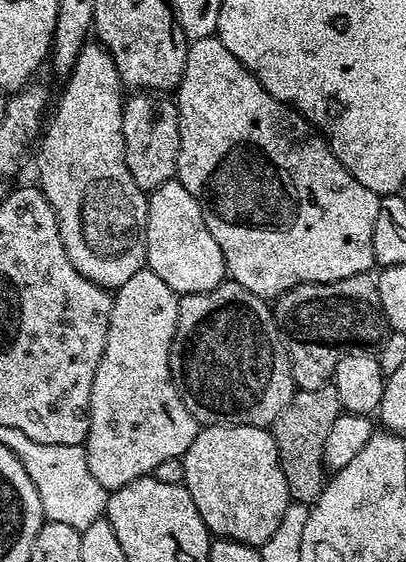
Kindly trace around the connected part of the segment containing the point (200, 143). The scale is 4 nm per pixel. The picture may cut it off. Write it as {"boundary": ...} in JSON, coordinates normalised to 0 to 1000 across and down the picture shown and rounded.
{"boundary":[[[537,66],[517,69],[475,69],[463,78],[458,94],[458,123],[448,130],[448,144],[429,164],[433,199],[443,205],[443,263],[438,265],[438,294],[433,317],[488,358],[498,372],[498,386],[507,393],[507,407],[517,407],[517,422],[537,429],[552,452],[552,472],[569,502],[603,511],[653,536],[677,536],[687,525],[724,514],[746,504],[820,504],[842,500],[852,493],[872,493],[914,484],[926,468],[921,457],[921,393],[931,388],[938,349],[901,336],[901,329],[882,324],[852,299],[842,286],[808,262],[808,251],[739,203],[736,198],[685,180],[665,165],[655,165],[650,153],[606,125],[596,109],[557,87],[557,80]]]}

